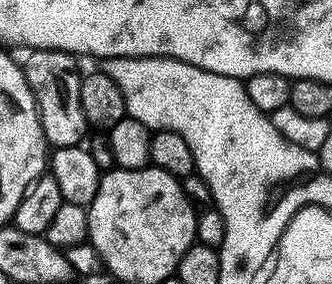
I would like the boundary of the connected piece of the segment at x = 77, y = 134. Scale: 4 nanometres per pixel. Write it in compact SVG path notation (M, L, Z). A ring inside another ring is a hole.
M34 49L27 56L28 58L22 61L22 68L36 100L36 110L40 113L45 141L49 146L58 149L81 144L89 136L90 126L86 111L82 111L82 77L81 74L76 74L77 58L60 49Z

